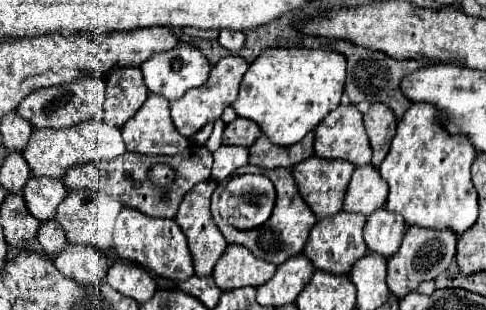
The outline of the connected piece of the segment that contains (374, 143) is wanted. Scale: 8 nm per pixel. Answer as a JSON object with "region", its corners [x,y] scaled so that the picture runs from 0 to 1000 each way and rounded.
{"region":[[[767,332],[755,358],[755,371],[747,371],[747,390],[751,390],[751,416],[755,416],[755,435],[759,435],[763,481],[767,481],[763,532],[780,539],[784,519],[792,513],[796,487],[800,487],[809,442],[813,442],[817,384],[796,339]]]}

